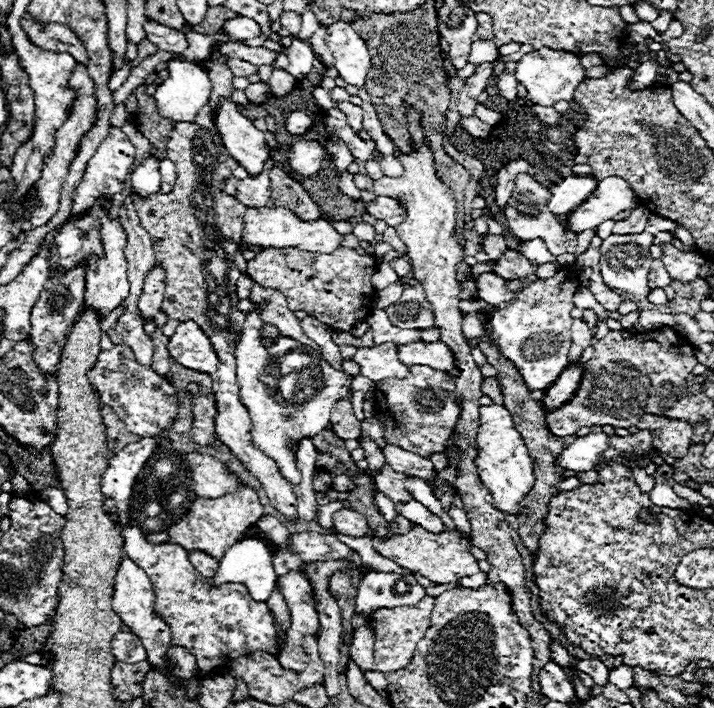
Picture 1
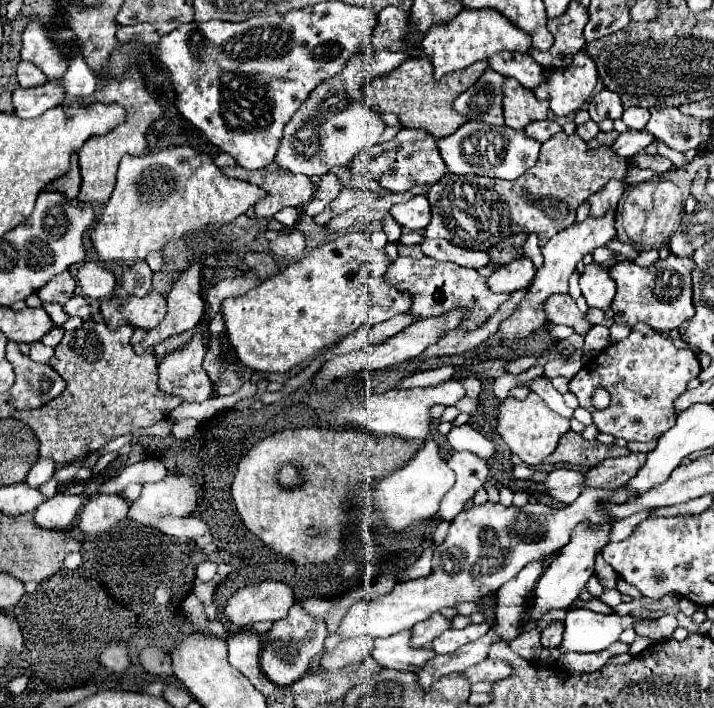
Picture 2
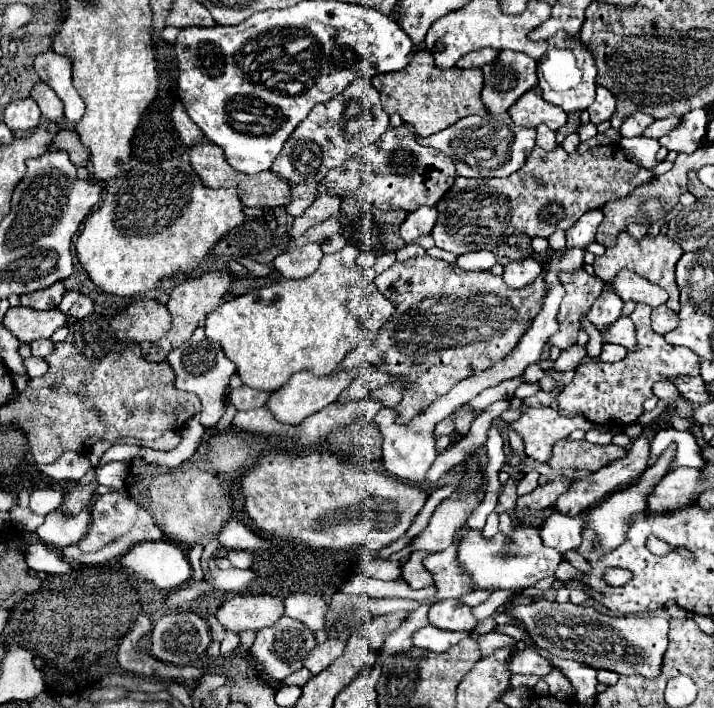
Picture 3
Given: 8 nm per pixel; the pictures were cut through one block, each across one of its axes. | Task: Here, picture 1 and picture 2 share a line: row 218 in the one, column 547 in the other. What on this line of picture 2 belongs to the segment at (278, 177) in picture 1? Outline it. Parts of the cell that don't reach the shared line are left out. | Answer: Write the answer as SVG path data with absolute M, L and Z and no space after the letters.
M568 294L548 298L548 302L546 302L546 314L548 314L548 320L552 324L570 326L580 336L586 336L590 332L590 328L594 326L590 320L585 320L585 314L578 310L576 302Z

